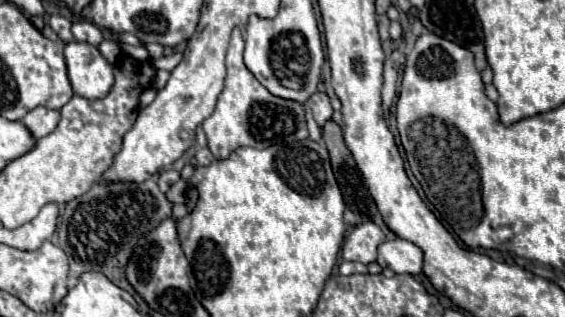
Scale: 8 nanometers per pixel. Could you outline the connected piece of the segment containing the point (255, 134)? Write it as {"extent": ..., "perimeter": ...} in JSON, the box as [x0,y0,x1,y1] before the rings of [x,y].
{"extent":[202,27,308,159],"perimeter":[[[236,27],[232,31],[230,49],[226,55],[226,81],[224,89],[218,97],[214,113],[202,121],[202,129],[208,139],[208,147],[214,153],[216,159],[228,157],[238,147],[254,147],[254,149],[266,149],[274,145],[274,141],[300,141],[308,137],[306,127],[306,115],[304,107],[300,103],[294,103],[290,99],[278,99],[276,95],[270,95],[254,75],[250,75],[248,67],[242,61],[244,53],[244,31],[242,27]]]}

